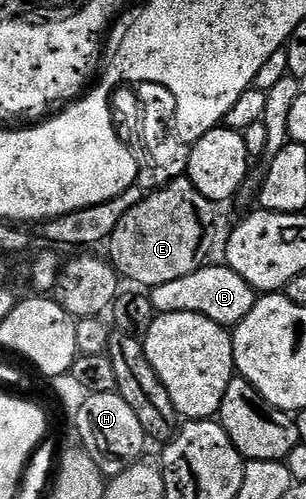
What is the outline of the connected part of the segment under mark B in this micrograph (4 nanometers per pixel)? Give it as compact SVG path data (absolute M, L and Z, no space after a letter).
M225 263L219 265L203 264L192 275L184 279L176 279L172 283L155 285L148 293L155 314L163 313L199 313L212 323L220 323L227 327L237 327L254 309L256 291L236 271L232 271Z

